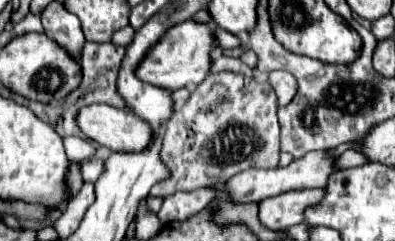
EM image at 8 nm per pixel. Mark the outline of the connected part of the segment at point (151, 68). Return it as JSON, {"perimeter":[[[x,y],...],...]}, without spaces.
{"perimeter":[[[194,20],[182,22],[180,26],[172,26],[172,30],[164,32],[164,38],[148,50],[144,62],[136,66],[136,76],[142,82],[150,82],[152,86],[160,86],[166,90],[178,90],[188,84],[200,84],[202,78],[210,70],[210,50],[214,46],[214,34],[206,24],[198,24]]]}

